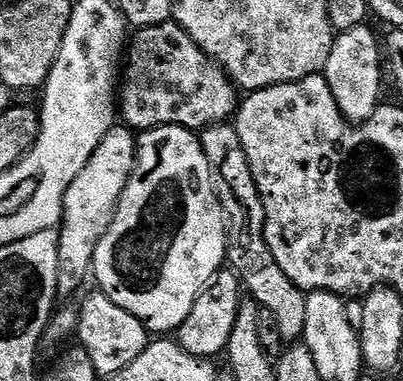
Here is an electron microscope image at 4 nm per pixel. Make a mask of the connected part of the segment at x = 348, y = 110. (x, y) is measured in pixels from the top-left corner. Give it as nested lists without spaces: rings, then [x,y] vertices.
[[[370,25],[335,34],[324,74],[328,89],[332,89],[332,97],[336,97],[336,105],[348,122],[363,123],[374,116],[382,95],[382,71],[384,75],[384,51]]]

